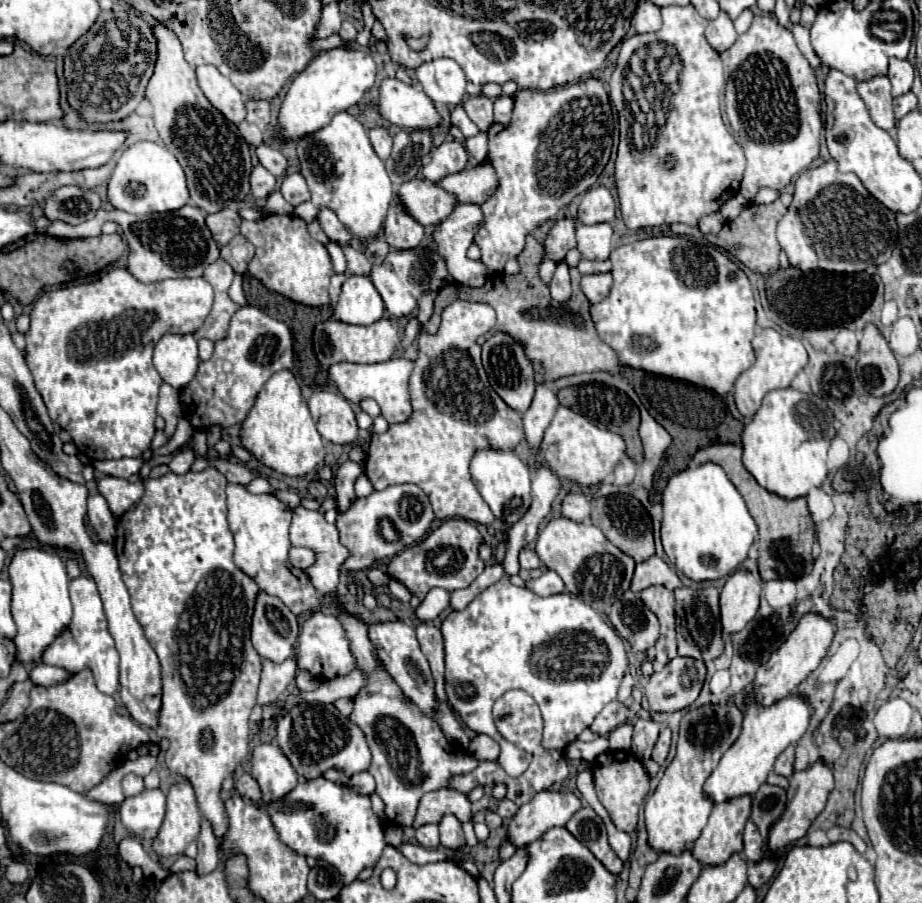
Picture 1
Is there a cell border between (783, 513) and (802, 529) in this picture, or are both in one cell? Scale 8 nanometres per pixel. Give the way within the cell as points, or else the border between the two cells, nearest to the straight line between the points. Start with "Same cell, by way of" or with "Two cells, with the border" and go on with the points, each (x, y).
Same cell, by way of (802, 522)

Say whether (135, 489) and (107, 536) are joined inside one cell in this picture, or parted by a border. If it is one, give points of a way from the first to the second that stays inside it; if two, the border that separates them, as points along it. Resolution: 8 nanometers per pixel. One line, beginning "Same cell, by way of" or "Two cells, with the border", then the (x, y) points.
Two cells, with the border (98, 493), (102, 494), (102, 496), (106, 498), (108, 506), (112, 511), (112, 514), (117, 518)

